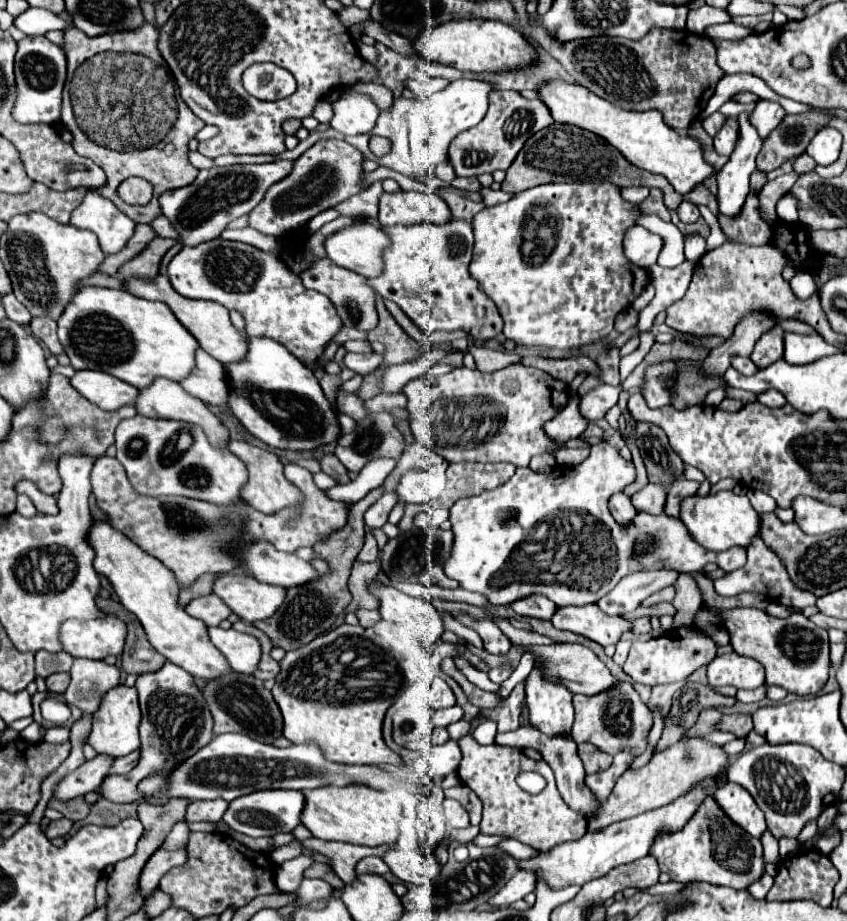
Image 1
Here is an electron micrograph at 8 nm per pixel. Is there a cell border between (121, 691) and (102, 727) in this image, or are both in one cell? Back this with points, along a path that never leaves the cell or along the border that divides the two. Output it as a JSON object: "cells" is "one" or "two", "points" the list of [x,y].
{"cells":"one","points":[[113,728]]}

